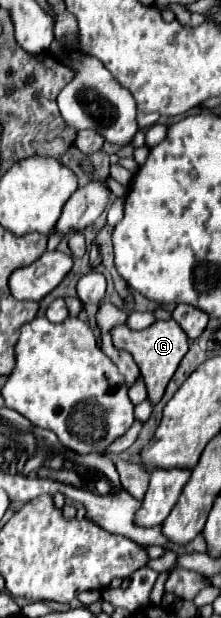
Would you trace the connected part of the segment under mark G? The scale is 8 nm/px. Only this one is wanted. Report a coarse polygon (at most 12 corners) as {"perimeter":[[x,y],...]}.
{"perimeter":[[174,320],[114,328],[114,344],[132,354],[148,400],[162,400],[188,352]]}

